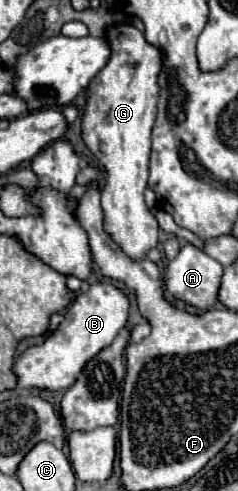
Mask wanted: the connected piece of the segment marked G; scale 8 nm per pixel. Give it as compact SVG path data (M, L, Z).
M114 25L106 31L106 39L112 47L112 57L106 67L90 81L88 101L82 115L82 137L88 149L98 157L106 169L106 183L102 189L102 211L104 211L104 231L110 239L132 259L146 259L148 251L158 245L158 221L144 203L144 189L148 181L148 159L150 159L150 131L156 121L156 105L160 95L158 75L162 69L164 53L150 45L142 31L134 25Z

